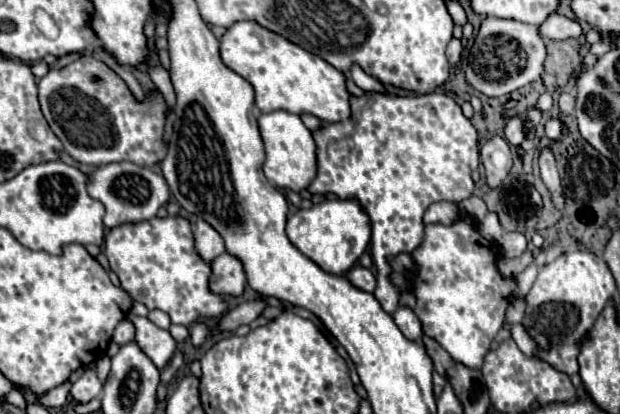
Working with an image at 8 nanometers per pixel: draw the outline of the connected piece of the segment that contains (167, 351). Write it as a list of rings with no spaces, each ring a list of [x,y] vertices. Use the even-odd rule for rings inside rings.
[[[133,312],[127,314],[127,320],[131,324],[135,324],[135,330],[137,330],[135,340],[141,346],[141,350],[153,360],[153,364],[159,370],[163,366],[167,366],[167,362],[171,360],[171,356],[173,356],[173,352],[177,348],[177,342],[171,336],[171,332],[157,328],[153,322],[149,322],[147,318],[135,316]]]

